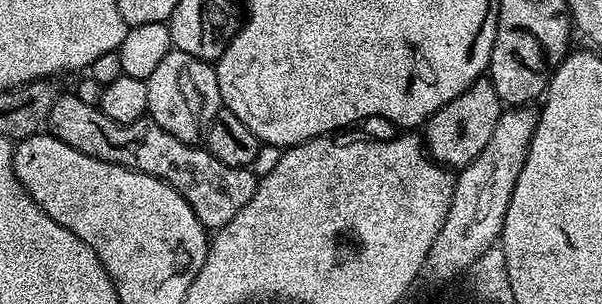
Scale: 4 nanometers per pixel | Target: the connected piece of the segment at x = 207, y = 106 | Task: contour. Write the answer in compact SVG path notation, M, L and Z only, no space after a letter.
M172 48L146 79L149 91L147 112L169 135L177 135L190 145L206 142L207 132L223 104L215 65L202 61L185 51Z

